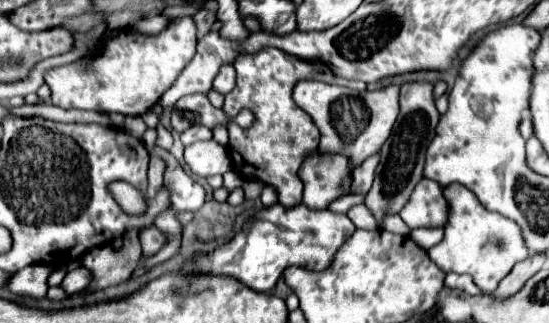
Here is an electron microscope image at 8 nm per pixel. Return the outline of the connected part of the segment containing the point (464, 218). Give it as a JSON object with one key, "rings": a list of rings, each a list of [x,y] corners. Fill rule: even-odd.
{"rings":[[[447,185],[443,193],[449,201],[451,213],[443,241],[429,249],[429,257],[445,273],[467,273],[483,293],[491,293],[519,261],[525,261],[529,257],[523,237],[513,221],[499,213],[487,211],[476,195],[463,185]]]}

